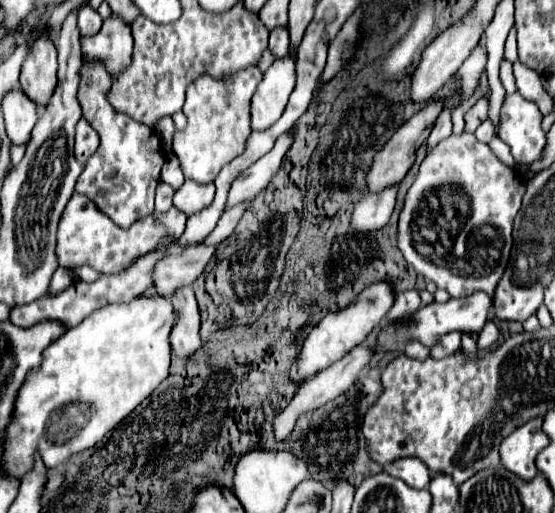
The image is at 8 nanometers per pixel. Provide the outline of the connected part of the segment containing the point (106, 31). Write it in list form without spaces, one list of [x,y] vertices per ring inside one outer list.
[[[117,17],[105,19],[97,35],[81,39],[81,47],[85,59],[103,61],[113,75],[119,75],[123,73],[125,65],[129,65],[129,55],[133,51],[129,25]]]

